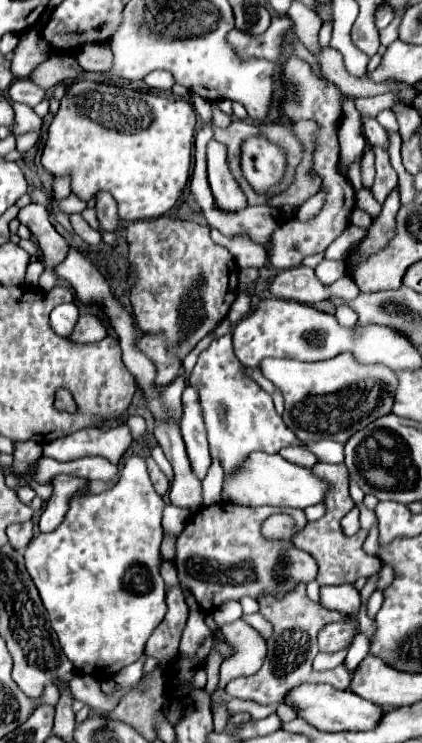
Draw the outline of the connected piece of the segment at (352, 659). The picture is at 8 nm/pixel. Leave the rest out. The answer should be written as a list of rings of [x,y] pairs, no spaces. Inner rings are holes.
[[[356,634],[354,636],[354,642],[352,642],[352,646],[350,646],[350,650],[348,650],[348,656],[346,656],[346,668],[348,668],[348,672],[350,672],[350,676],[358,670],[356,666],[360,666],[360,662],[366,658],[370,654],[370,644],[366,642],[366,638],[362,638],[362,634]]]

